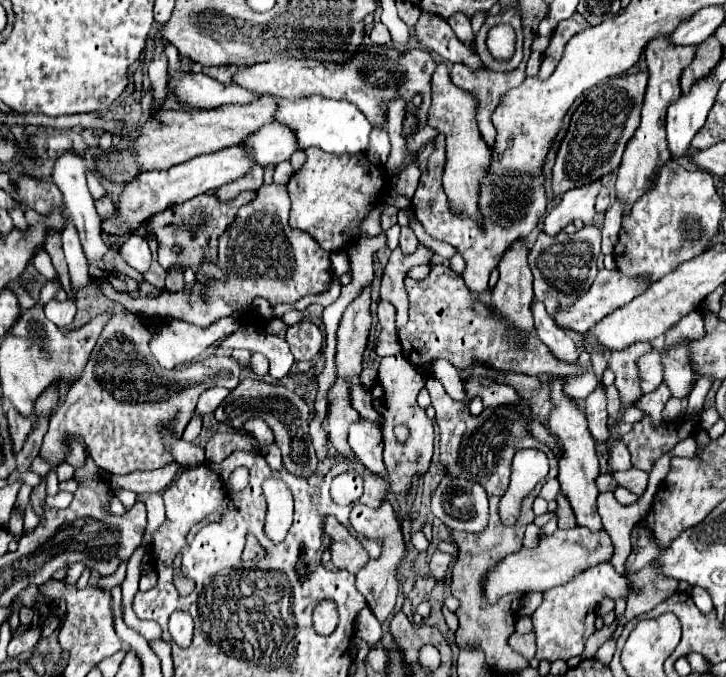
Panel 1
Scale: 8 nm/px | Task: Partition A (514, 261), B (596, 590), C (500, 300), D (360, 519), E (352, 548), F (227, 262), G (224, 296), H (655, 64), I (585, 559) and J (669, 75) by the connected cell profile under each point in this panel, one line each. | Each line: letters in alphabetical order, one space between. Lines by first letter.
A C
B
D
E
F G
H J
I

